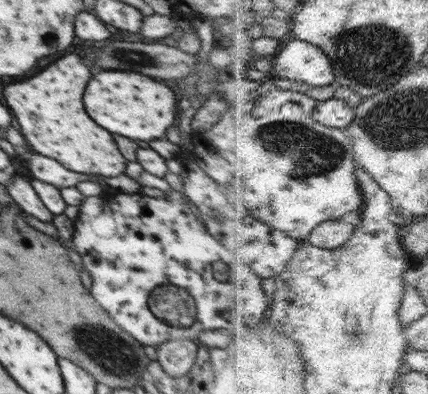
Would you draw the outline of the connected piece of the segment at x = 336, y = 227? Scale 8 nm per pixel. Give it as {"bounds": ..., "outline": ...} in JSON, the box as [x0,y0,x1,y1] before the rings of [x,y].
{"bounds":[308,219,358,249],"outline":[[[341,219],[321,223],[309,237],[308,242],[323,248],[338,249],[351,241],[358,227]]]}

